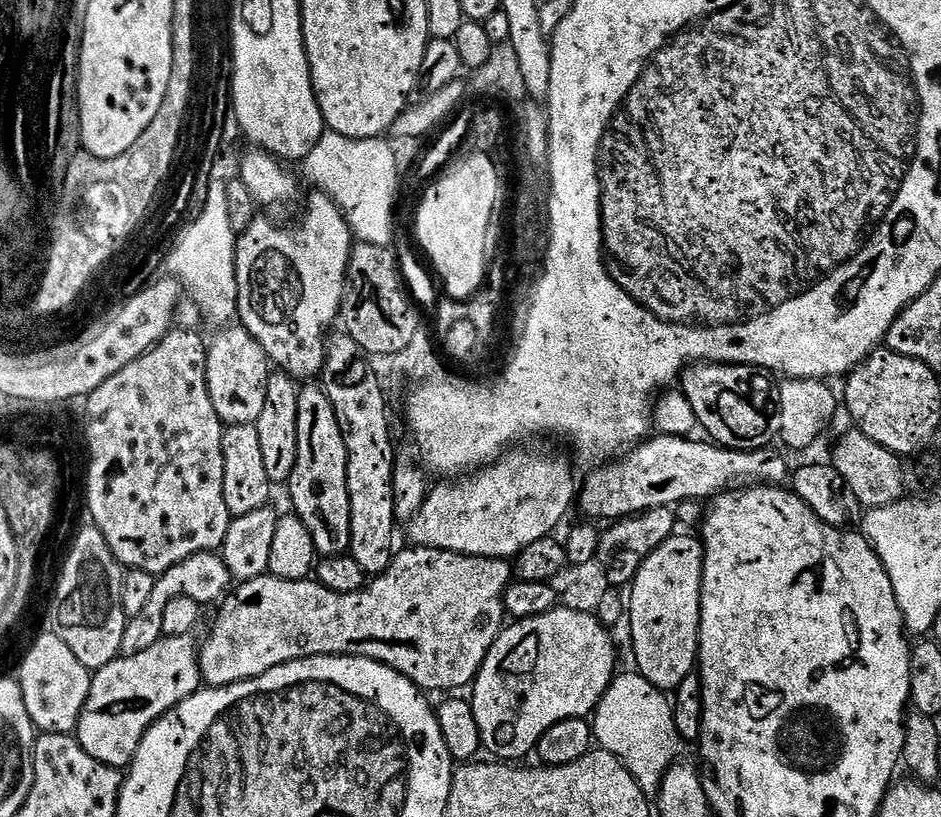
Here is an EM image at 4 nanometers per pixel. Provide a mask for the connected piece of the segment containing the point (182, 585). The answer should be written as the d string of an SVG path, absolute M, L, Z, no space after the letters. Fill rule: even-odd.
M215 551L196 552L190 558L184 559L157 577L154 591L148 598L143 613L130 616L127 635L131 640L138 640L138 638L146 638L145 640L161 639L163 632L160 618L173 598L178 596L190 597L194 598L201 606L208 606L212 602L217 601L219 603L225 597L228 584L230 585L230 577L223 557Z

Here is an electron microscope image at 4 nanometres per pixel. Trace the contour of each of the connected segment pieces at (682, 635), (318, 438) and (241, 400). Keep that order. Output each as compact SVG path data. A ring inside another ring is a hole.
M681 534L672 535L669 540L662 542L662 546L658 546L648 557L641 562L636 575L631 577L632 593L628 596L628 624L632 627L632 656L636 659L634 664L635 671L645 676L654 686L671 690L676 688L688 675L695 673L698 668L698 657L700 654L700 591L702 590L702 574L704 573L704 545L699 539L696 540L692 536L680 536Z
M308 382L305 388L299 389L296 397L298 406L298 442L296 443L296 464L292 468L292 475L286 481L288 492L292 495L292 504L295 515L300 517L300 521L306 526L306 530L311 534L312 541L317 553L321 557L331 558L349 551L349 544L354 539L353 517L350 515L350 495L348 487L347 450L344 445L344 435L340 431L340 423L335 417L332 405L333 397L330 398L318 385Z
M243 326L223 329L221 336L216 336L206 348L206 359L202 369L204 374L204 387L208 390L208 397L225 425L230 424L255 424L258 414L262 414L264 405L264 391L268 385L270 375L270 357L264 350L263 344Z

